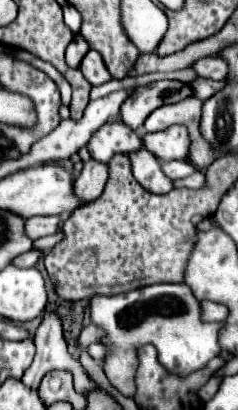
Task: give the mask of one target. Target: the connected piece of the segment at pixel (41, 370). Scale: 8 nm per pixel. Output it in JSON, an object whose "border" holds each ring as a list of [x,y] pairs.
{"border":[[[54,310],[44,312],[42,324],[34,336],[34,344],[36,344],[36,356],[34,356],[32,366],[22,376],[24,384],[38,388],[38,384],[46,372],[70,370],[74,374],[74,386],[80,394],[84,390],[94,388],[88,374],[74,360],[74,356],[70,356],[66,350],[66,340],[62,336],[62,320],[60,320],[58,312],[54,312]]]}

